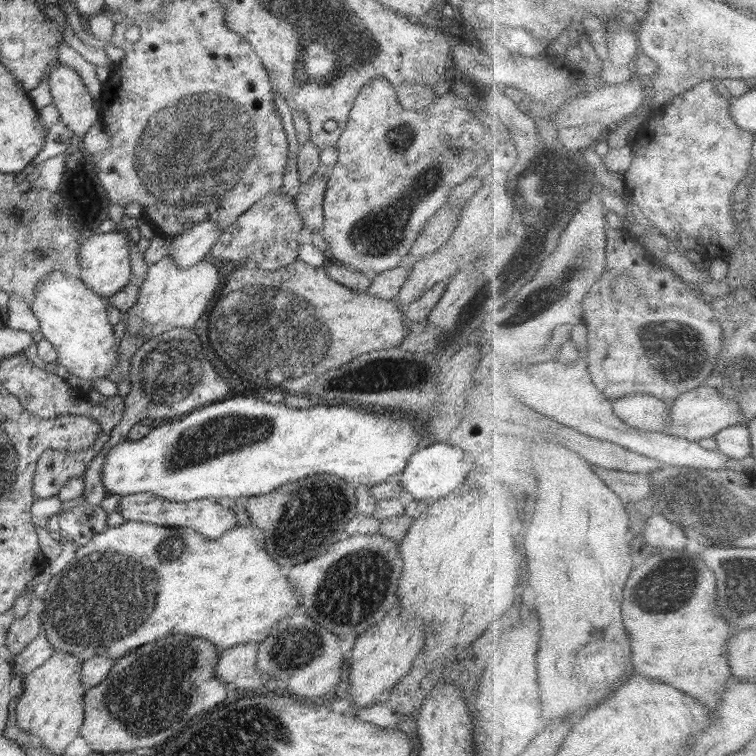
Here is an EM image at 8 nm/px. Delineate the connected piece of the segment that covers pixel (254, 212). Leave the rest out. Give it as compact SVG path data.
M284 190L270 193L254 203L242 216L238 217L214 242L209 259L218 263L235 262L253 265L266 271L276 271L298 260L298 234L304 229L294 198Z

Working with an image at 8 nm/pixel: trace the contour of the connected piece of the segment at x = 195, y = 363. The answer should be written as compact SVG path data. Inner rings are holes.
M184 328L170 329L166 332L148 339L134 353L130 368L129 380L132 387L123 400L123 415L118 424L111 430L110 442L94 456L92 464L83 476L85 490L84 503L100 505L107 498L108 493L102 483L102 474L107 455L116 444L127 440L131 428L143 418L155 420L179 419L190 412L214 402L221 402L230 396L230 386L224 377L220 378L216 368L204 358L198 356L200 338L194 330Z

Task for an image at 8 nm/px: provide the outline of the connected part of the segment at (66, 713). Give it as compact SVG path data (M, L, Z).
M55 652L45 664L23 676L24 691L16 706L16 721L22 731L48 749L46 753L64 753L66 747L80 736L80 726L84 720L84 694L87 691L82 685L82 664L82 658L72 653Z

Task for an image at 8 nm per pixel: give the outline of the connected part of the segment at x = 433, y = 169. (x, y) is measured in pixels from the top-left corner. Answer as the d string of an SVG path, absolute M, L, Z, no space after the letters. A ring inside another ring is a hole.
M372 78L358 93L352 110L349 115L349 120L344 131L340 135L336 148L338 149L338 160L332 168L329 169L326 192L324 192L324 200L322 204L322 210L324 215L324 225L321 228L321 234L324 240L327 242L327 251L332 262L348 266L353 271L360 271L366 277L374 280L378 274L386 271L393 270L394 268L404 264L407 258L408 251L410 250L414 240L418 238L418 234L422 232L424 224L429 220L430 216L434 216L440 207L449 198L450 192L454 193L454 186L458 186L460 183L464 183L464 180L468 176L474 175L477 169L474 166L474 140L472 140L472 130L474 126L480 124L480 120L474 118L474 110L472 102L476 93L475 87L467 94L461 94L458 91L452 92L441 91L438 92L434 101L426 107L426 109L405 109L398 100L393 86L389 84L388 79Z

